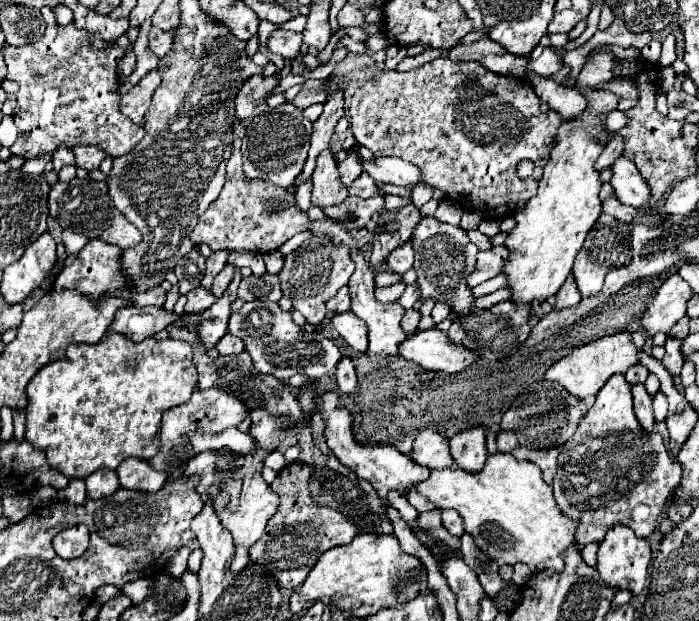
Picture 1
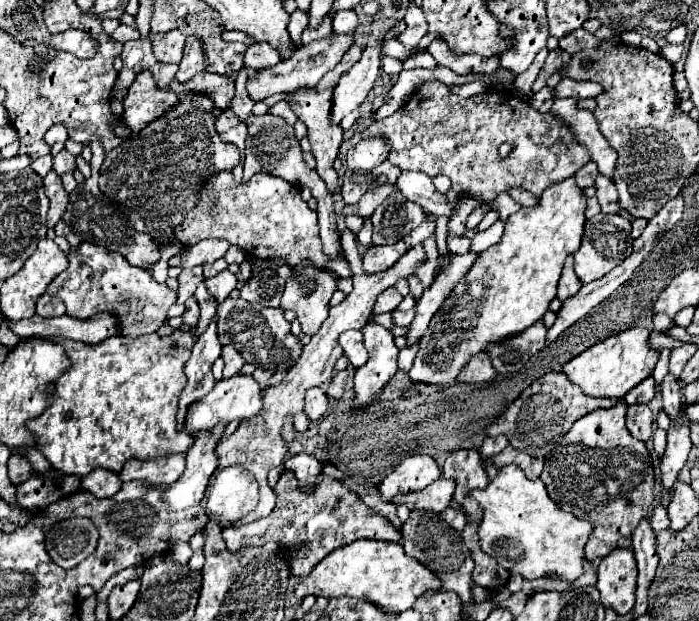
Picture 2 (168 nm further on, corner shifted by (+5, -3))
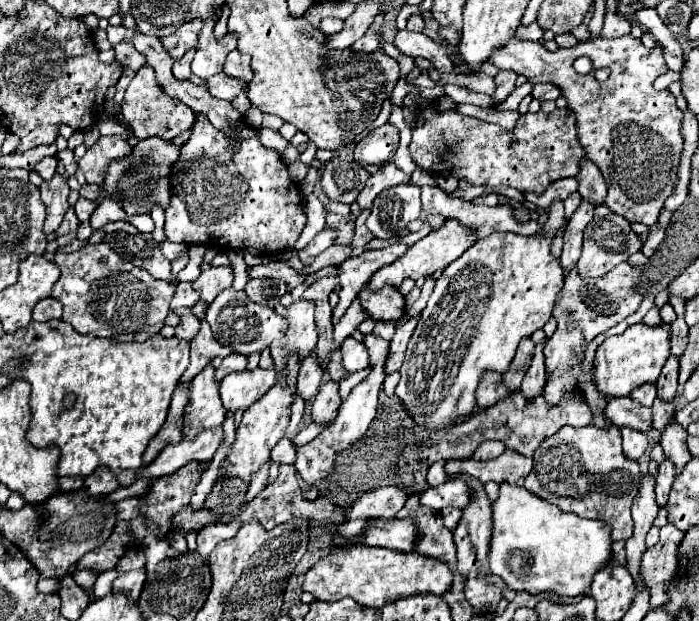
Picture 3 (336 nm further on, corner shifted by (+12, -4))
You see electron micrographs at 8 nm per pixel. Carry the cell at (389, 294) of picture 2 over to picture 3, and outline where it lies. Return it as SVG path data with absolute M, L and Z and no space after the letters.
M388 285L380 291L368 291L368 287L364 287L360 291L360 305L376 321L398 321L406 311L404 295Z

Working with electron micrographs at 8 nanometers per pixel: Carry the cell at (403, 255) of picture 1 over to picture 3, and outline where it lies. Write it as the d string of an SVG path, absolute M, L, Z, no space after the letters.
M394 243L388 245L384 249L376 249L376 251L366 251L360 257L350 257L346 259L338 271L340 271L340 287L342 291L338 305L332 311L332 323L336 319L340 319L340 315L344 315L344 311L352 305L352 299L356 299L358 291L370 281L370 277L384 265L394 263L396 259L400 259L404 253L408 251L406 243Z

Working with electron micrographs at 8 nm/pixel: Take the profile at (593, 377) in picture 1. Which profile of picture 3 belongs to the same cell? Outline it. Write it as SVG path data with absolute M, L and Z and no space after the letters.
M636 323L628 327L622 335L608 337L596 349L596 389L610 397L628 397L630 391L644 383L656 383L660 371L670 357L670 325L648 327L646 323Z

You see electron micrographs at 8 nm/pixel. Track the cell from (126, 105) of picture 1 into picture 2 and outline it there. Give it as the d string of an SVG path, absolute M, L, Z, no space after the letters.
M143 70L137 74L123 100L123 120L127 126L131 126L131 132L137 134L143 130L143 126L159 118L175 102L177 96L173 92L159 90L151 70Z

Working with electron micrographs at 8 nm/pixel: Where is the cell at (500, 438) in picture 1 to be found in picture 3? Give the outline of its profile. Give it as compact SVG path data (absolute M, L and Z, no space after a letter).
M484 441L478 449L476 449L476 453L472 455L476 461L488 461L488 459L494 459L494 457L498 457L498 455L502 455L504 453L504 443L500 443L500 441Z

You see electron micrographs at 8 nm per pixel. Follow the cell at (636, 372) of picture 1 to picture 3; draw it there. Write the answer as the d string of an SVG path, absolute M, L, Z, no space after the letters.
M640 385L630 393L630 397L638 399L646 407L652 407L652 403L656 399L656 385Z

